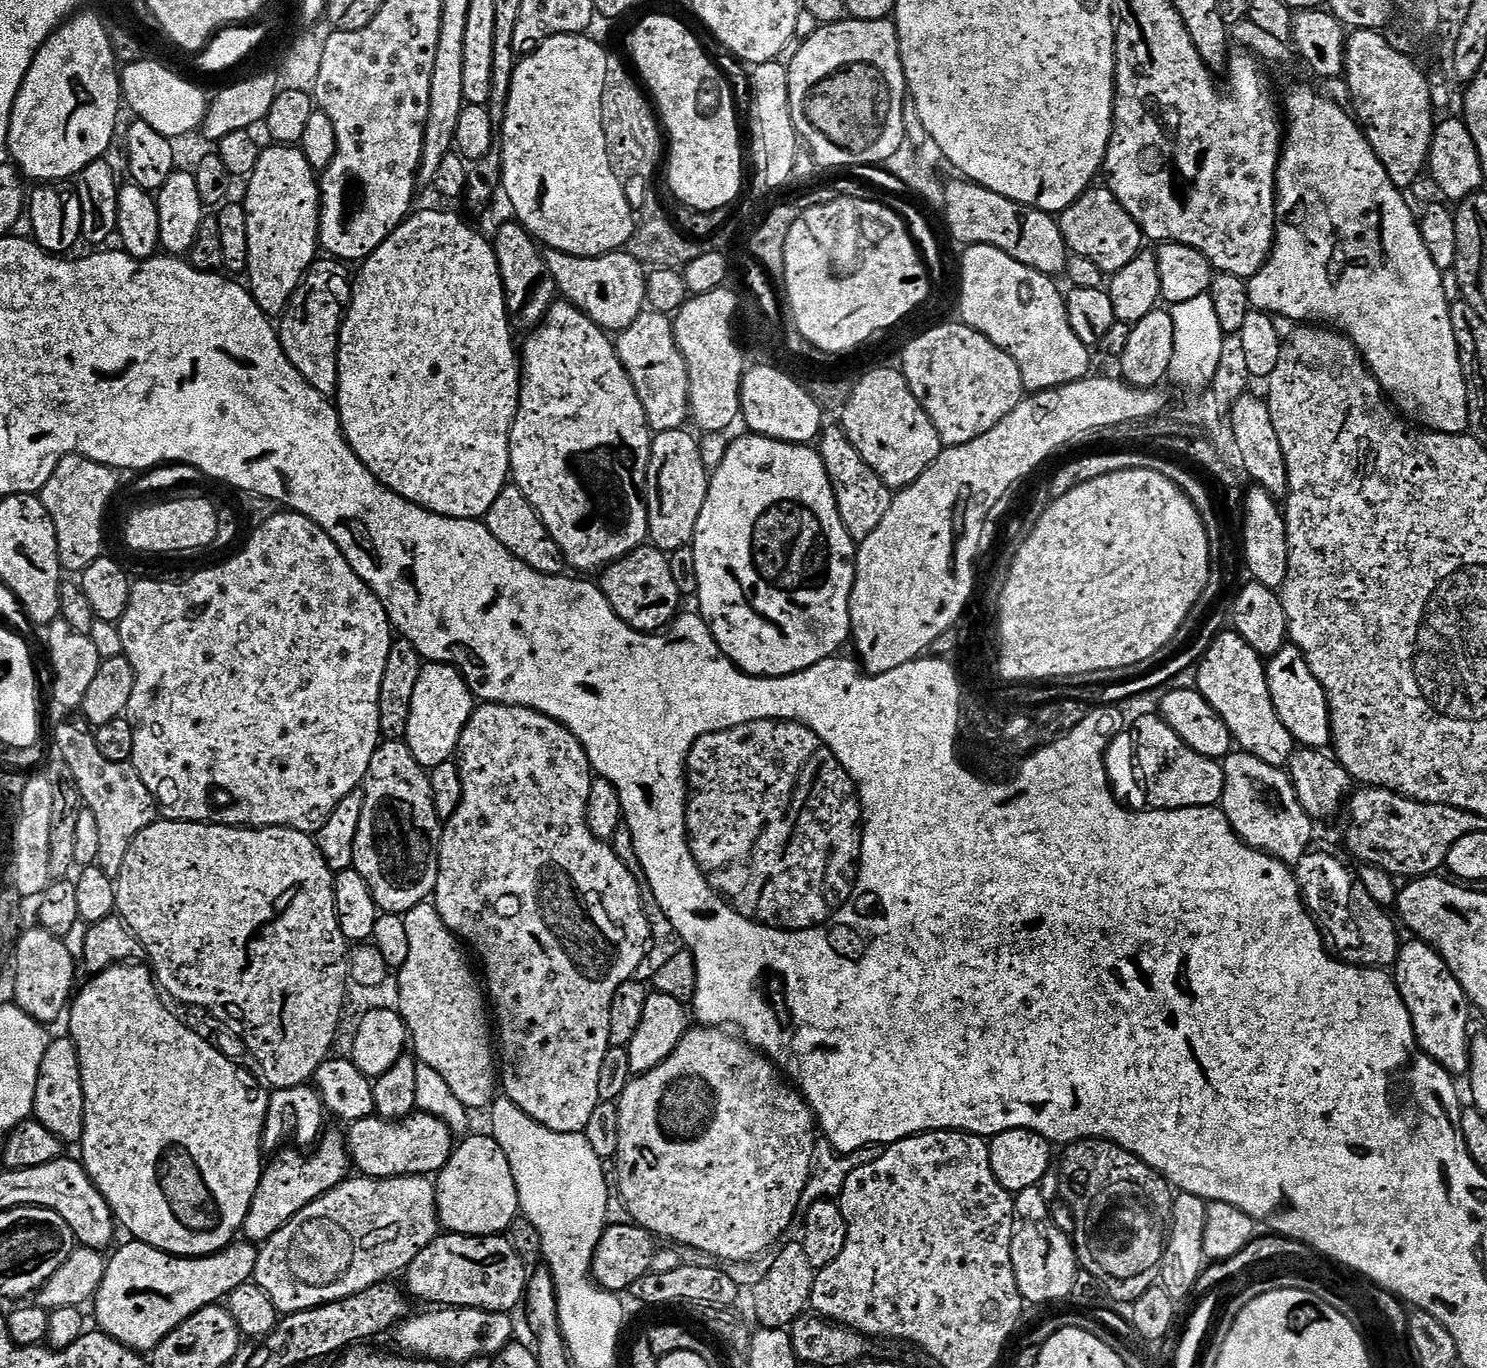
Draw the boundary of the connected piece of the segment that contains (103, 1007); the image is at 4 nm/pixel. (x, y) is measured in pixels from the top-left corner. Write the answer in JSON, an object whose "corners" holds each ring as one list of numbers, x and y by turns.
{"corners":[[140,962,116,964,91,977,84,989,75,993,70,1004,70,1015,67,1017,70,1038,76,1044,80,1059,80,1077,84,1095,84,1129,78,1145,79,1159,82,1161,88,1177,96,1184,112,1208,113,1217,119,1227,124,1228,133,1240,154,1246,170,1256,191,1258,194,1256,212,1256,221,1252,237,1239,244,1227,244,1219,250,1210,250,1202,258,1190,260,1175,266,1167,262,1155,264,1143,264,1123,268,1113,269,1093,244,1068,239,1068,228,1056,223,1056,208,1040,203,1040,192,1028,187,1028,170,1009,164,1005,165,997,153,977,150,967]]}

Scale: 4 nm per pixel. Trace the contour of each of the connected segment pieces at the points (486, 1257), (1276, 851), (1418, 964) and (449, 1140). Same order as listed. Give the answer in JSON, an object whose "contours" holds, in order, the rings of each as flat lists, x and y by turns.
{"contours":[[[440,1234,426,1246,410,1262,406,1269,406,1292,409,1297,417,1296,425,1300,428,1306,447,1306,449,1308,481,1308,487,1312,511,1313,512,1308,519,1309,524,1299,526,1287,526,1265,518,1254,514,1254,514,1246,510,1246,507,1235,499,1236,458,1236]],[[1233,750,1224,757,1224,798,1222,810,1230,826,1244,843,1264,852,1267,856,1295,866,1313,847,1314,821,1306,814,1292,780,1284,768,1275,768,1262,758,1254,758,1249,752]],[[1412,938,1409,941,1409,944,1407,942,1401,943,1397,954,1394,965,1394,983,1400,991,1400,997,1406,1006,1406,1010,1410,1010,1410,1018,1418,1046,1430,1059,1438,1062,1438,1066,1442,1066,1447,1072,1453,1074,1467,1073,1470,1047,1470,1035,1468,1036,1469,998,1462,990,1458,978,1454,978,1450,966,1446,966,1444,959,1429,944,1425,944,1419,938]],[[419,1110,405,1120,381,1120,373,1114,351,1125,347,1129,346,1139,348,1155,355,1171,376,1180,395,1176,431,1177,446,1166,454,1147,454,1137,446,1122]]]}

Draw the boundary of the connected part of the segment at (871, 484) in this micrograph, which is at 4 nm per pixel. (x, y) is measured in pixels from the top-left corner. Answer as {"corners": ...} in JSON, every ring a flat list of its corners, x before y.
{"corners":[[825,427,818,437,818,451,826,466,826,474,832,483,838,514,842,518,842,526,846,526,846,534,850,534,850,538,857,542,870,538,878,522,886,518,886,510,890,510,894,495,893,489,887,488,882,478,878,478,878,474,874,474,874,470,866,466,862,454,854,450,843,428]]}

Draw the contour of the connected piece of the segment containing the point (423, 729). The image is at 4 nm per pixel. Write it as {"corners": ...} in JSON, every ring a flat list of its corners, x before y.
{"corners":[[425,663,414,686,414,698,410,698,410,714,403,739,410,754,414,754,414,762,426,770,449,763,457,755,462,730,466,730,466,722,472,716,473,707,472,691,457,668,452,664]]}

